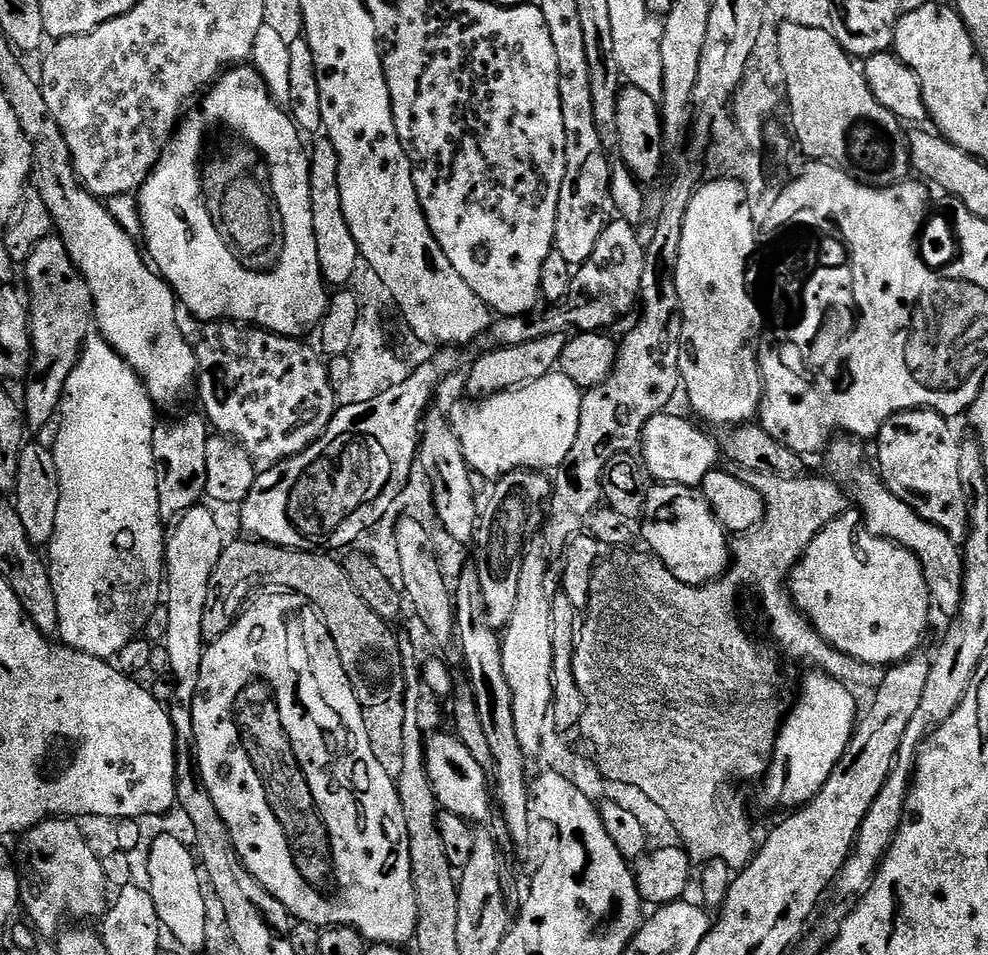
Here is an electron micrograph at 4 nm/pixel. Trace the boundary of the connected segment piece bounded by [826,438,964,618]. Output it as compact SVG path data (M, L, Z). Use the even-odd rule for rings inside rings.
M836 438L829 443L826 457L828 456L828 464L832 467L831 475L841 485L852 484L851 499L870 534L880 536L883 540L891 540L893 544L910 550L920 559L928 583L928 595L934 601L935 607L937 604L948 618L956 617L960 612L964 576L964 562L957 541L952 540L946 530L934 526L929 520L923 520L909 504L899 500L884 485L879 475L864 465L864 452L856 444L859 443L852 438Z

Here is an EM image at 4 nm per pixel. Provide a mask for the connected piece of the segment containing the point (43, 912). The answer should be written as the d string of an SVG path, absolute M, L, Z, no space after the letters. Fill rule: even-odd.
M49 818L47 820L41 820L39 824L34 828L29 828L27 832L23 833L22 839L24 840L20 844L20 860L18 856L18 875L20 878L20 904L22 908L28 911L28 916L32 919L32 924L41 932L44 936L55 937L57 933L61 931L69 922L92 922L95 918L103 917L106 911L106 900L104 904L104 890L106 891L106 883L103 876L103 866L101 864L101 857L95 850L91 849L87 845L86 838L83 837L82 830L79 829L77 821L72 818Z

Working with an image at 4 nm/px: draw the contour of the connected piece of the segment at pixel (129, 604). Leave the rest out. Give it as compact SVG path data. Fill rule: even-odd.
M89 338L84 342L84 349L80 352L80 360L74 366L74 370L70 374L70 378L66 382L64 387L64 399L60 401L58 409L58 425L60 429L56 432L56 444L51 445L52 453L54 454L54 466L58 466L58 482L60 483L60 501L58 502L58 522L54 522L54 534L52 535L52 541L46 545L46 563L48 566L48 573L52 579L52 585L54 586L54 598L58 598L58 618L60 619L60 630L58 633L59 639L63 641L67 647L74 649L75 652L85 652L91 656L97 656L99 660L111 661L121 650L122 646L126 646L131 640L137 639L143 633L146 625L148 625L148 619L150 614L154 614L156 608L161 607L162 604L162 589L166 584L166 569L164 567L164 549L166 547L166 524L160 519L159 504L158 504L158 481L155 477L155 462L154 462L154 432L158 423L157 405L152 403L150 394L148 393L147 386L144 385L144 381L140 379L139 374L129 366L125 360L115 352L112 347L105 342L102 338Z

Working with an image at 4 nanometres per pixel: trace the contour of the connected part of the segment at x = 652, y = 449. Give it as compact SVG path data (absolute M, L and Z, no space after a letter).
M670 413L655 415L644 427L640 456L645 471L657 483L699 487L707 474L719 465L719 445L690 421Z

